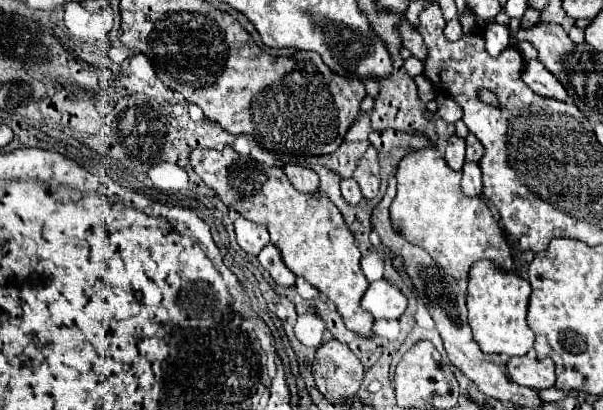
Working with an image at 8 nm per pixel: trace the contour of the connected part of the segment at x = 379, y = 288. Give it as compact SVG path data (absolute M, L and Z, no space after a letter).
M377 280L369 284L367 292L361 298L361 308L373 314L373 318L399 318L407 308L407 298L399 292L397 286Z

